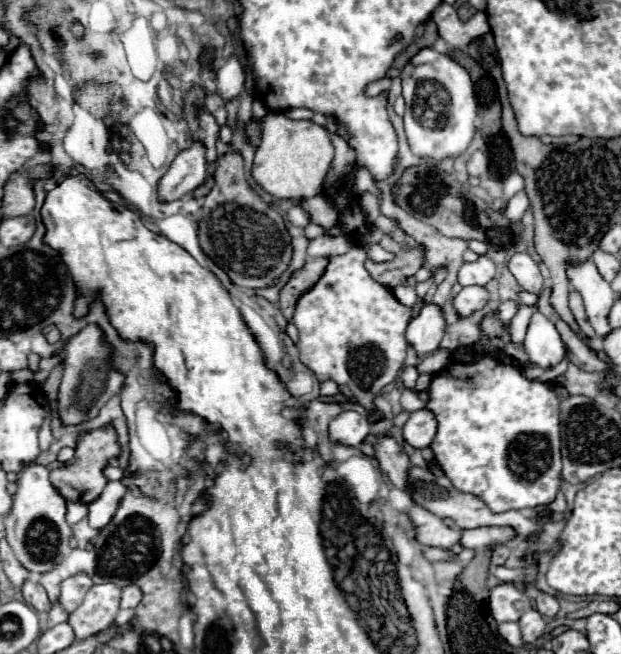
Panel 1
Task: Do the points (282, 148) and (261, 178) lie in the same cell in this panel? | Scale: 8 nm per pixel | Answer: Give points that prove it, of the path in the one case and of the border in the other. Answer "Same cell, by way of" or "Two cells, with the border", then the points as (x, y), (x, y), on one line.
Same cell, by way of (271, 164)

